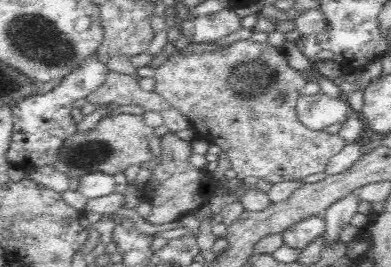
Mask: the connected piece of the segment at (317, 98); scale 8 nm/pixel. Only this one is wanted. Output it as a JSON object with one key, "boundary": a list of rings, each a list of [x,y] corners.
{"boundary":[[[325,94],[304,97],[297,102],[297,118],[310,130],[322,131],[334,123],[344,123],[351,116],[345,98],[330,99]]]}

